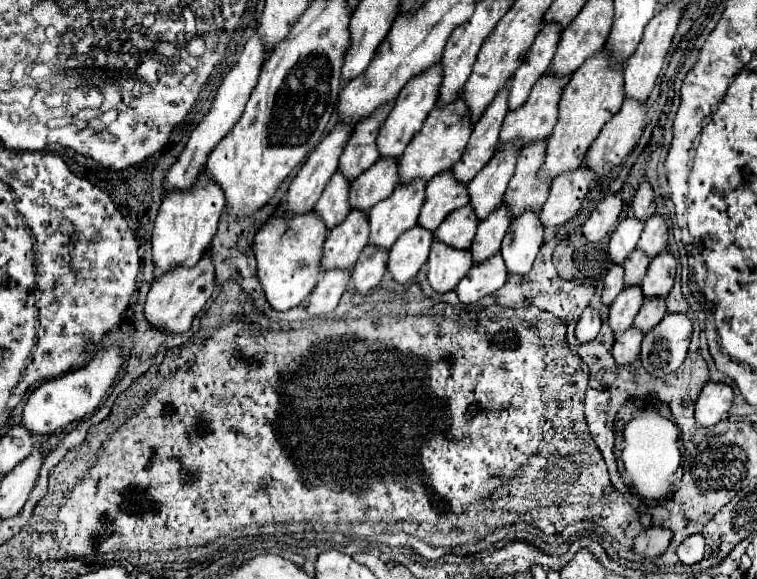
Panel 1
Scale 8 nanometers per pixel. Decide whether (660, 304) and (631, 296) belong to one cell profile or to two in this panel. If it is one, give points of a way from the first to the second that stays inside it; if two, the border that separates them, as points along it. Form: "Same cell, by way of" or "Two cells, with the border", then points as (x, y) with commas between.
Two cells, with the border (632, 328), (634, 319), (636, 318), (638, 311), (640, 311), (641, 306), (644, 304), (645, 298)

